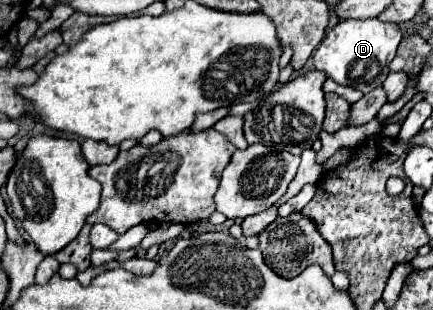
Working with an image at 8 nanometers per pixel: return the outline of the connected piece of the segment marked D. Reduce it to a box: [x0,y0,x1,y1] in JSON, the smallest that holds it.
[314,19,402,93]

